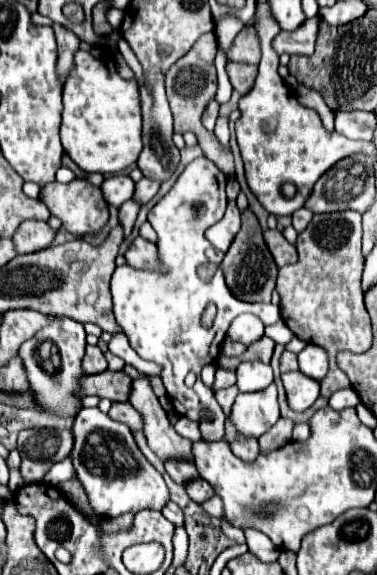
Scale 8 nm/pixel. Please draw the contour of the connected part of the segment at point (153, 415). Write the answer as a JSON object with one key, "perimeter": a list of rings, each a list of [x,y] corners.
{"perimeter":[[[142,375],[132,381],[132,391],[130,391],[128,401],[142,415],[144,435],[148,439],[148,445],[162,461],[172,459],[172,457],[192,459],[192,455],[190,455],[192,441],[180,437],[174,431],[174,427],[170,425],[170,421],[166,417],[166,411],[162,409],[158,397],[152,391],[148,375]]]}

